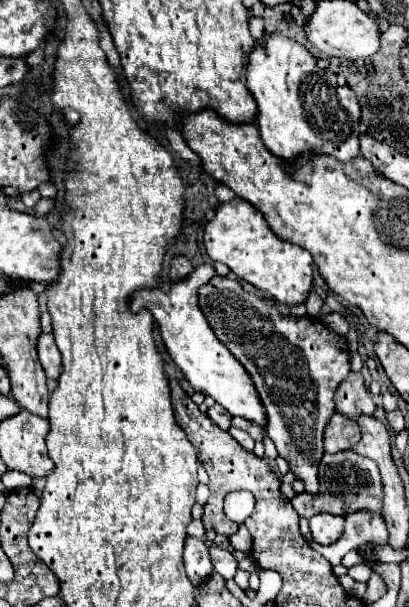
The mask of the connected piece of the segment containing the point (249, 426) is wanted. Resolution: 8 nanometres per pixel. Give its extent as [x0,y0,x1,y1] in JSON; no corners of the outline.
[231,417,262,442]

